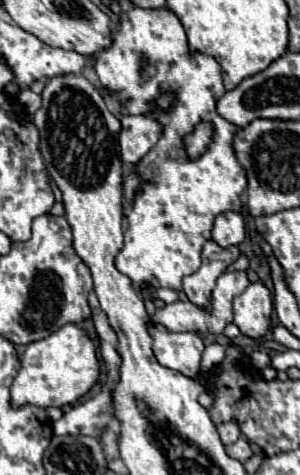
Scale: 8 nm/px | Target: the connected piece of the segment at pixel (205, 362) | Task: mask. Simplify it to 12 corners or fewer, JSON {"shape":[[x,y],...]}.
{"shape":[[206,345],[202,353],[202,371],[212,369],[224,359],[224,347]]}

